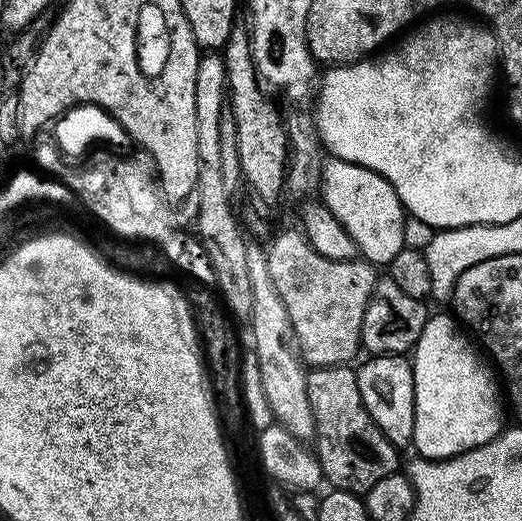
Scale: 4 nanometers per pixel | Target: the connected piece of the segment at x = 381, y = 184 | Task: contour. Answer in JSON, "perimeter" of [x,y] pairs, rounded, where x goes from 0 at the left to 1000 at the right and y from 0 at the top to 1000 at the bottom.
{"perimeter":[[[626,303],[613,322],[615,388],[659,432],[667,455],[682,463],[688,491],[711,509],[743,509],[759,486],[778,472],[774,459],[780,407],[766,378],[713,324],[669,313],[657,305]]]}

